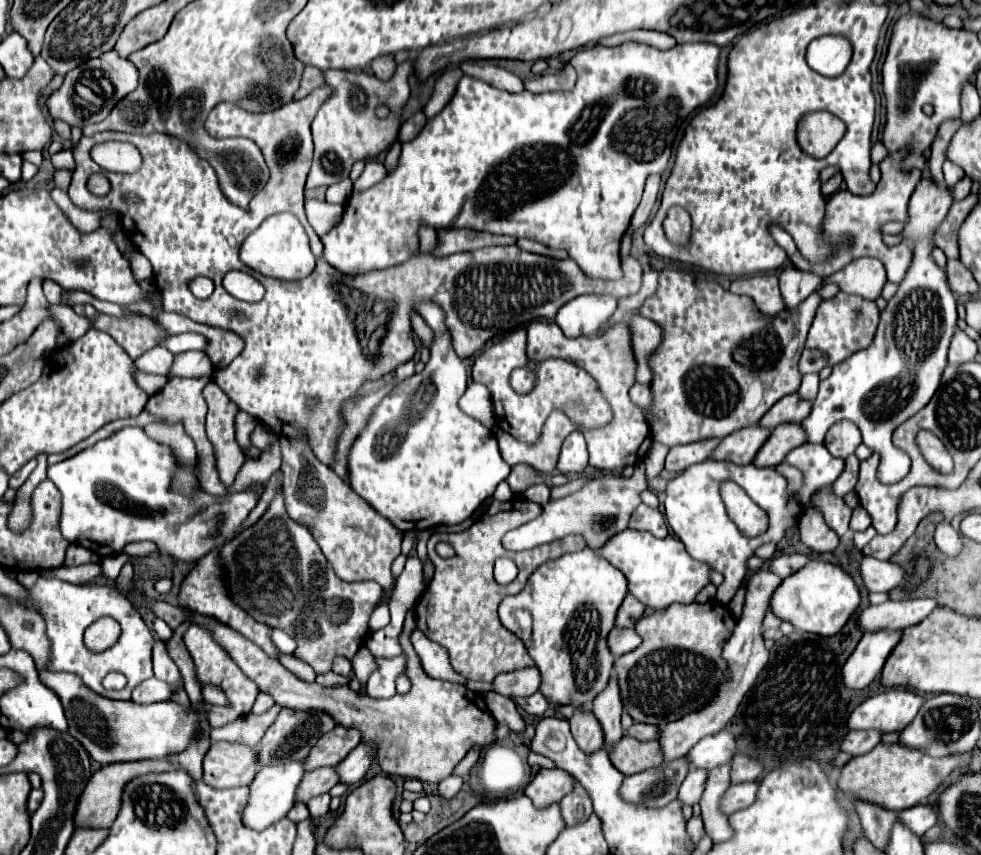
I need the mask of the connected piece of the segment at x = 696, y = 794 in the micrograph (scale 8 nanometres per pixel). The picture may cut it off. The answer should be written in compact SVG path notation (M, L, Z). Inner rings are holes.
M690 770L688 776L684 778L680 792L678 792L678 802L682 806L694 806L700 802L700 796L704 792L704 780L706 780L706 770Z

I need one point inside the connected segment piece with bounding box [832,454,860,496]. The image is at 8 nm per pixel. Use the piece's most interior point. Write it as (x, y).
(846, 482)

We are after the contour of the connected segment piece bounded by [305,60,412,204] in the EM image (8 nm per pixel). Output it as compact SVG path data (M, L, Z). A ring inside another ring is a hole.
M410 60L398 64L392 82L382 82L376 76L364 72L344 72L344 70L323 71L325 83L333 89L333 93L320 107L311 124L314 142L314 158L312 168L308 174L305 190L316 187L326 188L326 202L330 204L346 204L348 196L352 194L352 180L348 178L350 168L356 160L372 160L378 158L384 150L388 150L400 134L400 118L402 110L408 102L408 76L412 72ZM378 106L388 106L388 118L380 120L376 116ZM334 178L334 180L330 180ZM340 180L340 182L338 182ZM328 182L336 184L328 184Z

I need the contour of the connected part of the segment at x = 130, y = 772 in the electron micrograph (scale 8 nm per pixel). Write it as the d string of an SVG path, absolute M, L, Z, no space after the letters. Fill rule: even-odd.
M140 760L140 762L122 762L122 764L108 764L102 766L98 772L92 774L92 778L88 780L86 788L80 794L80 802L76 806L76 820L74 826L76 828L110 828L112 820L116 820L116 814L120 810L120 796L124 790L124 784L132 778L132 776L140 776L148 770L152 772L170 772L176 770L178 764L166 762L166 760Z

